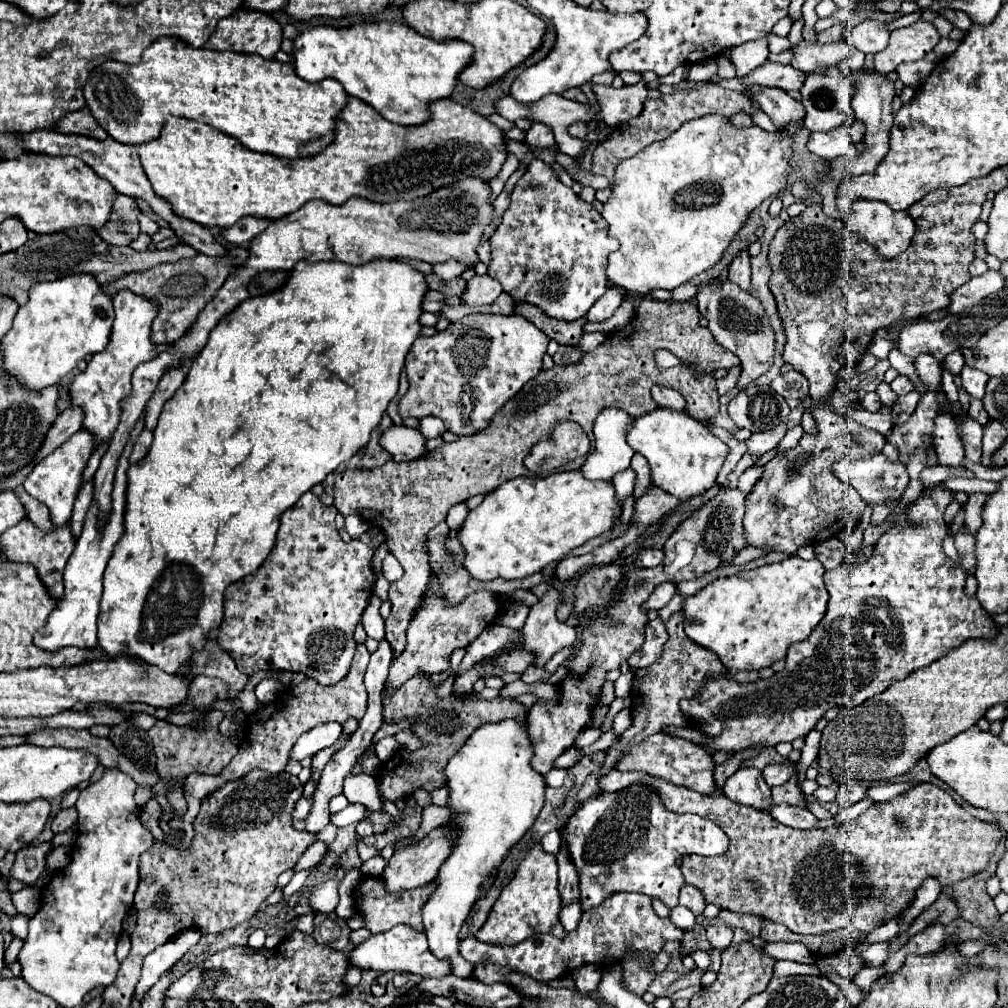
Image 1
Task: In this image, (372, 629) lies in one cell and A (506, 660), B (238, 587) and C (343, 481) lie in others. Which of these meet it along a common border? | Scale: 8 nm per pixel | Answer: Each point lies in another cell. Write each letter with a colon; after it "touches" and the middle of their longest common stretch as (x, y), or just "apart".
A: apart
B: touches (365, 607)
C: touches (384, 629)

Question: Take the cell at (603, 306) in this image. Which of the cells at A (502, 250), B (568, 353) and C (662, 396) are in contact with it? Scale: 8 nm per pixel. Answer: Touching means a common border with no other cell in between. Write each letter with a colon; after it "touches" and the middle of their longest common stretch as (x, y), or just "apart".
A: touches (597, 299)
B: apart
C: apart

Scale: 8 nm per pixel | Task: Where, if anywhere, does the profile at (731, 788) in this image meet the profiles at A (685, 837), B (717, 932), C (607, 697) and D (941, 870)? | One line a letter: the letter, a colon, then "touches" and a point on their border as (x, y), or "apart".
A: apart
B: apart
C: apart
D: touches (742, 804)

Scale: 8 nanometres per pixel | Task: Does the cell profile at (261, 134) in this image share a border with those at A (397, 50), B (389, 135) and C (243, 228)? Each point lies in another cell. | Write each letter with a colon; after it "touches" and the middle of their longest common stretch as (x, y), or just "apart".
A: touches (320, 80)
B: touches (242, 143)
C: apart

